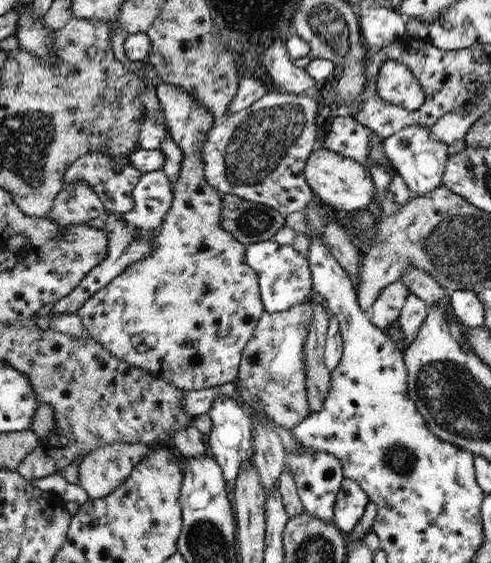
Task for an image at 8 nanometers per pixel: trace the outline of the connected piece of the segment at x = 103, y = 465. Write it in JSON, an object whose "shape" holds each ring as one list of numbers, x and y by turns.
{"shape":[[115,441,82,456,78,465,78,485,88,498,106,496,129,475,131,468,151,449,143,443]]}

